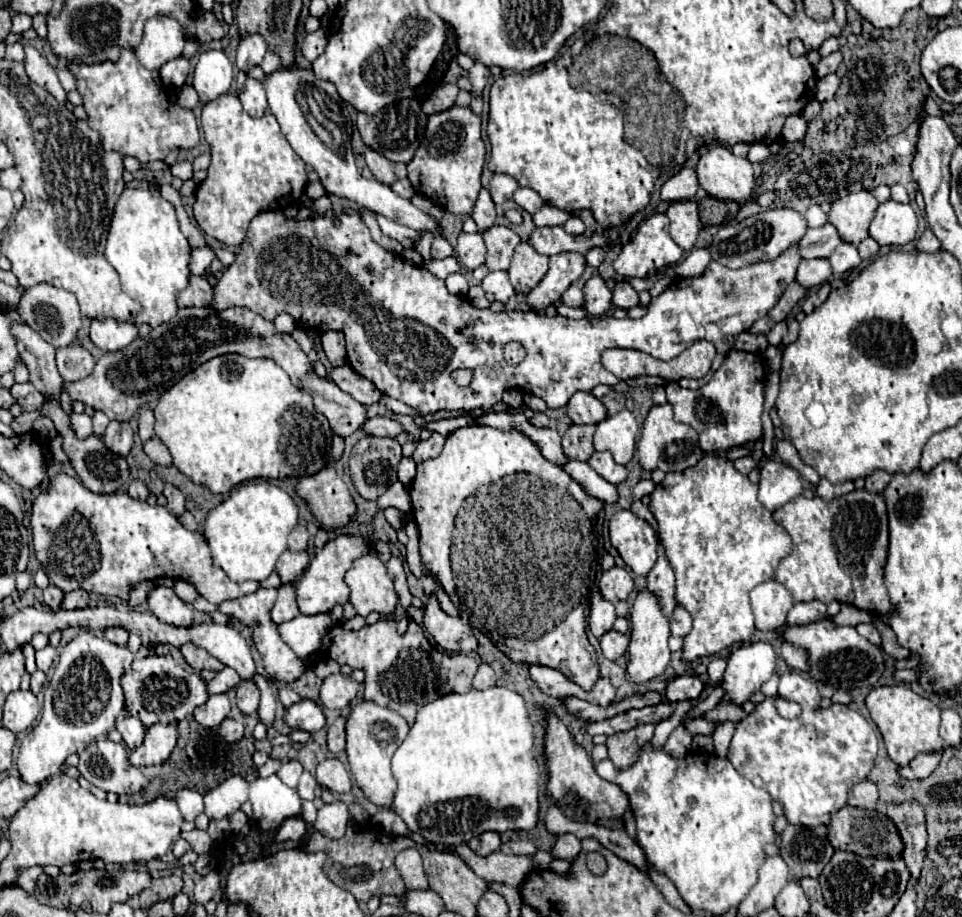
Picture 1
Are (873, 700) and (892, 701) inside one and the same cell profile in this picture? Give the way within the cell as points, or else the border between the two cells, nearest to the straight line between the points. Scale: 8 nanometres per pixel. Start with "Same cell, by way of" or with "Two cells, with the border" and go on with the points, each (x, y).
Same cell, by way of (874, 703), (884, 701)

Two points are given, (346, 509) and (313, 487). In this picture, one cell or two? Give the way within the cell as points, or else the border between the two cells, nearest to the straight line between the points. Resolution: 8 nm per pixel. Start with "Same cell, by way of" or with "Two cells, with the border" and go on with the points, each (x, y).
Same cell, by way of (323, 510)

